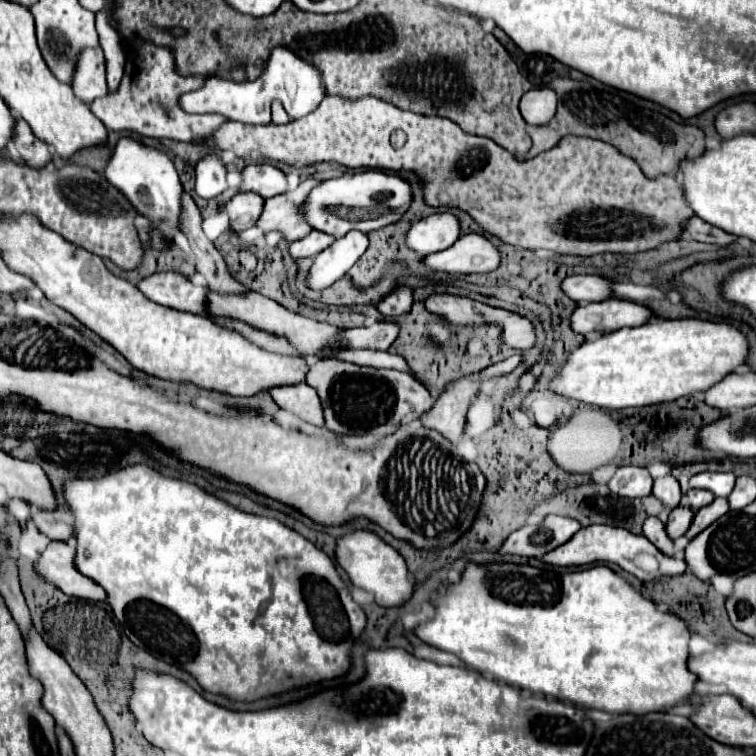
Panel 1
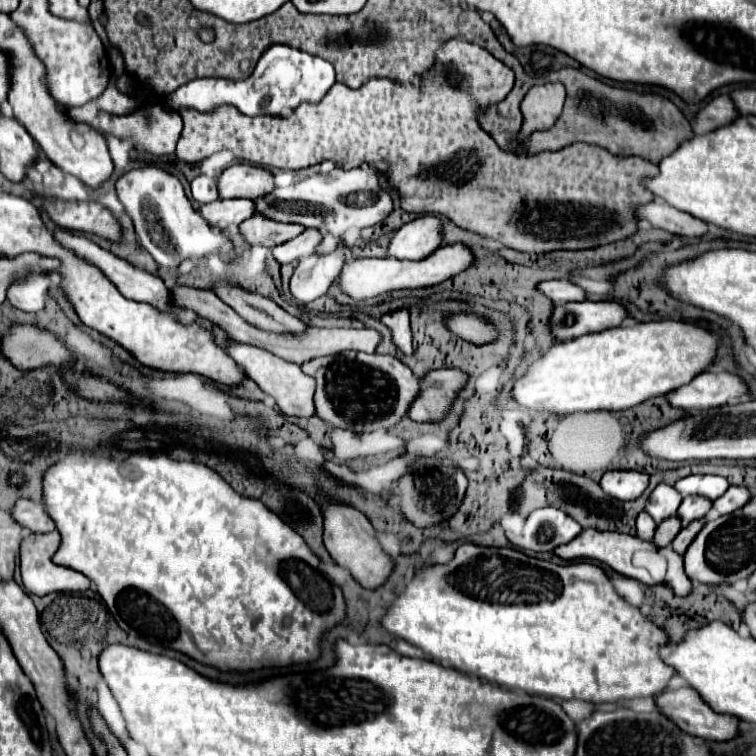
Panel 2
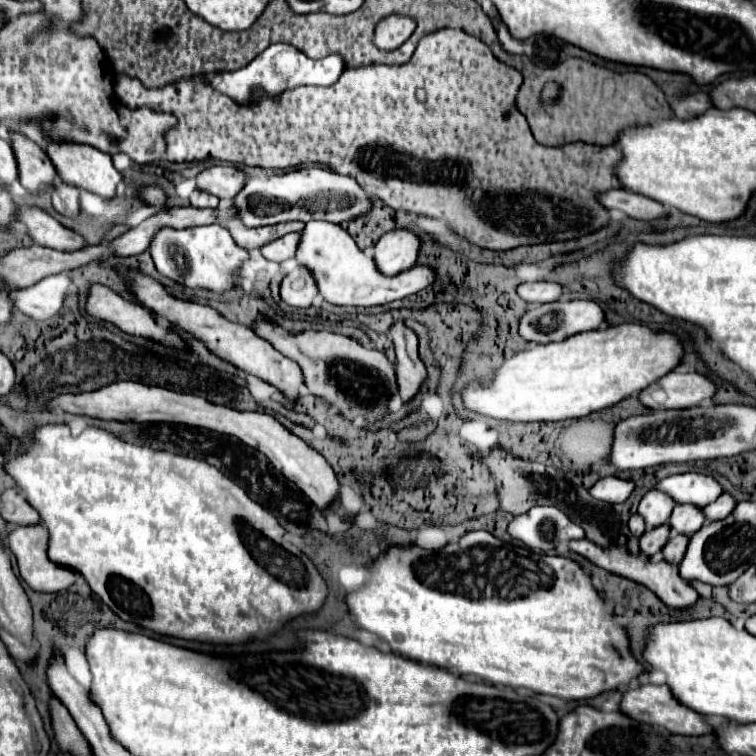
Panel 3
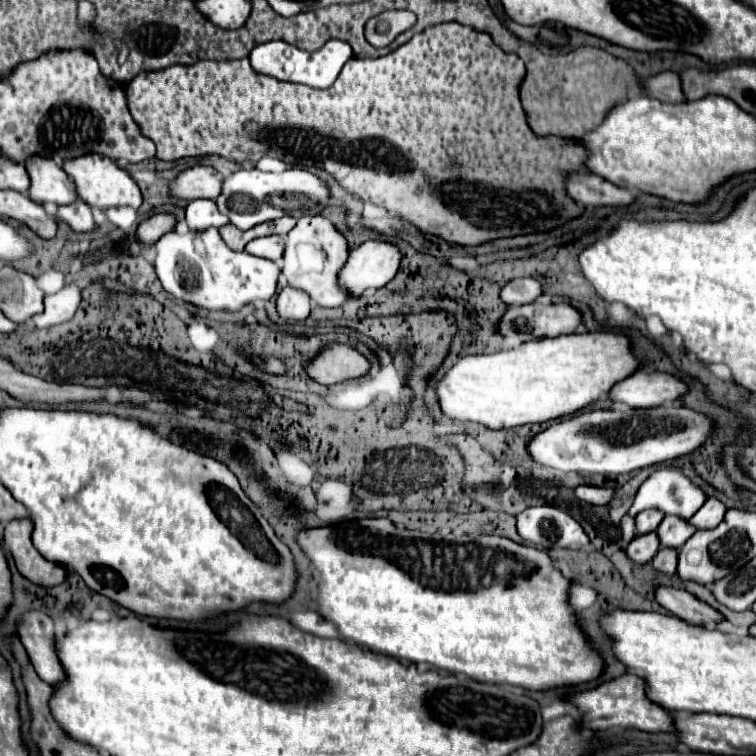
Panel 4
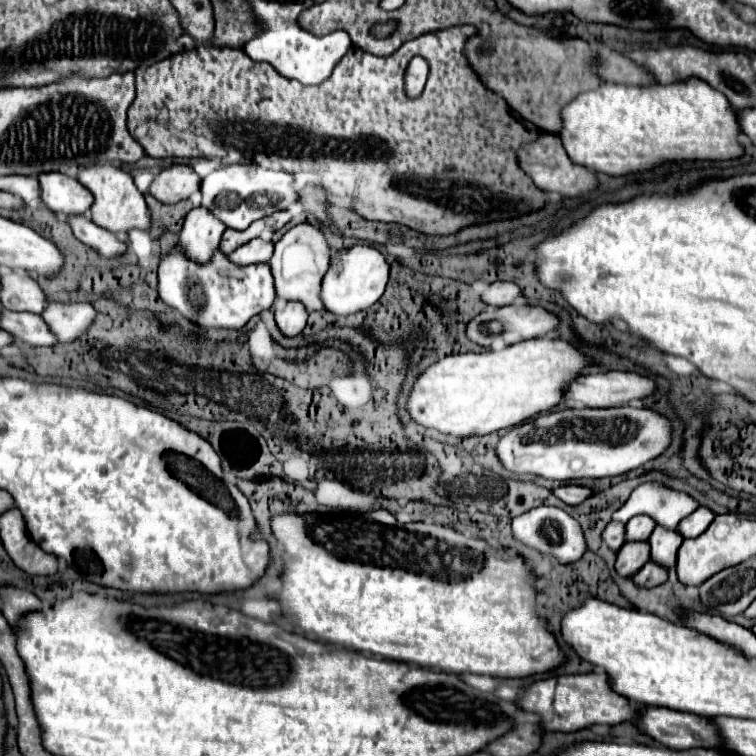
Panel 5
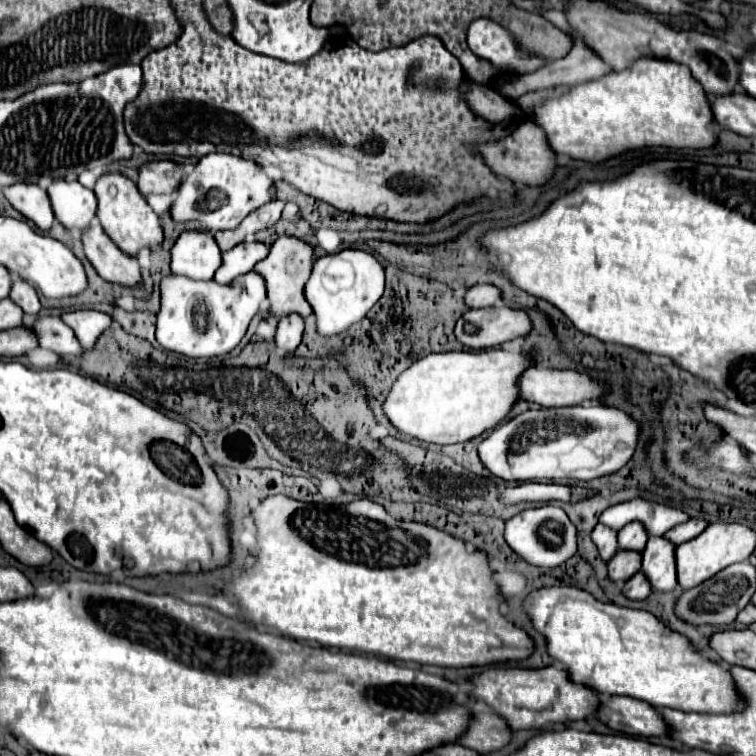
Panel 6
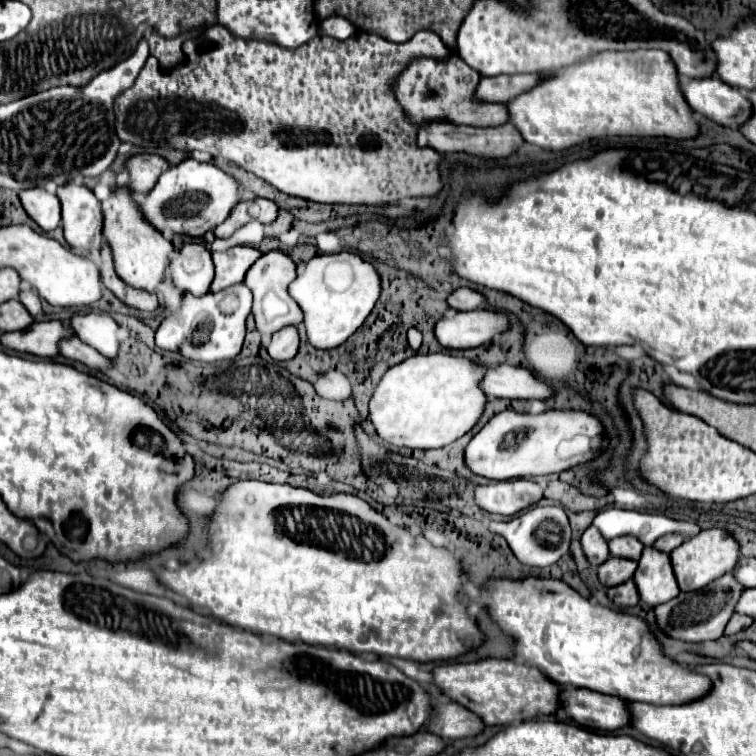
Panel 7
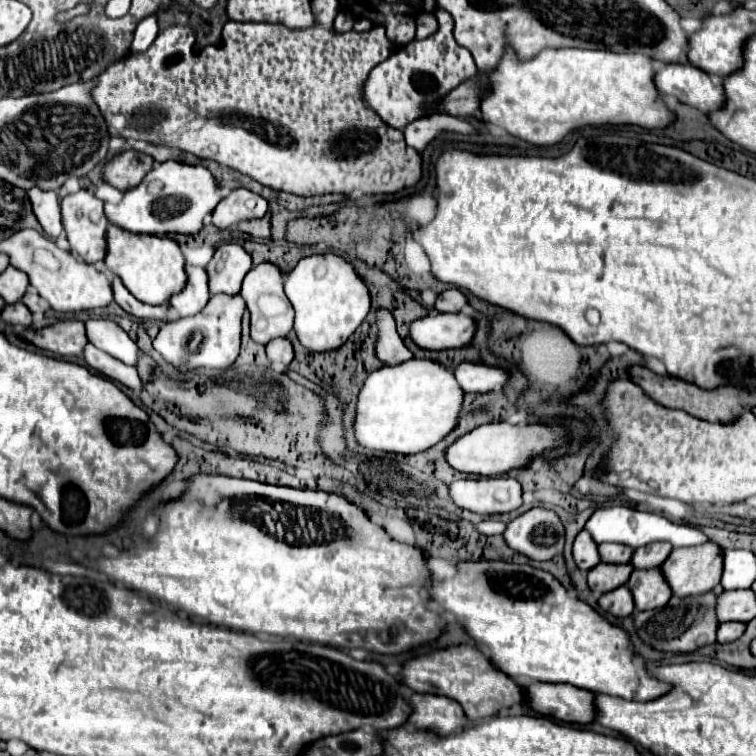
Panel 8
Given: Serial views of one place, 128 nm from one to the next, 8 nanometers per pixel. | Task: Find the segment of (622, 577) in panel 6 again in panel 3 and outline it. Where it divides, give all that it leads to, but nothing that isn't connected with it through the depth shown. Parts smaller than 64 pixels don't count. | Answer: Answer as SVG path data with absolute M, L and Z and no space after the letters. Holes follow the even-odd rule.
M670 524L656 526L656 528L648 530L646 534L642 534L640 552L646 554L646 556L654 556L654 554L658 554L664 548L668 538L670 538Z

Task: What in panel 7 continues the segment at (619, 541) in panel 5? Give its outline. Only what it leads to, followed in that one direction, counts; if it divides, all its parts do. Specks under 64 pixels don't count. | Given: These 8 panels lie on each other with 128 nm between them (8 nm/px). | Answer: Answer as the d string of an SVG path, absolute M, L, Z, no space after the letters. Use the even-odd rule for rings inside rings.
M590 526L582 534L582 550L584 550L584 554L592 566L600 566L610 556L608 540L596 530L596 526Z

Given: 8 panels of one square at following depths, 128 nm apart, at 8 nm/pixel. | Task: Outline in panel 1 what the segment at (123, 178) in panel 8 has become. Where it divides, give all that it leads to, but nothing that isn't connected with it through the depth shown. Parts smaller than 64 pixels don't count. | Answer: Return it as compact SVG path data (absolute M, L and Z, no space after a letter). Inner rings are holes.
M250 164L244 168L242 178L242 190L252 190L256 194L262 194L264 198L278 196L288 188L286 174L270 164Z

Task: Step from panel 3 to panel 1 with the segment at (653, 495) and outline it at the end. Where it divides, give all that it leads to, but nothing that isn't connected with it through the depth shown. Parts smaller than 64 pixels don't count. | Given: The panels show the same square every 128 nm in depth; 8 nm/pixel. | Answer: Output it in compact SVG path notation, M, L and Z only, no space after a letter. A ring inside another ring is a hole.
M666 474L666 476L662 476L662 478L656 478L656 480L654 480L654 490L652 490L652 494L654 494L658 500L662 500L668 510L672 510L672 506L678 506L678 504L680 504L680 498L682 498L682 494L680 494L680 484L678 484L678 480L676 480L672 474Z

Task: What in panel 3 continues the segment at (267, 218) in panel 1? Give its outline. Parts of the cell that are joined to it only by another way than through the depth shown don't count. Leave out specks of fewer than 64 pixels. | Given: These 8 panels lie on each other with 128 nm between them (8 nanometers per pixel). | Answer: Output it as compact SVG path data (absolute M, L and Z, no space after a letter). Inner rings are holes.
M234 218L226 224L226 228L230 230L230 234L238 246L250 250L250 248L260 248L268 242L274 242L276 238L282 238L284 234L300 232L304 228L304 222L282 222L282 224L274 224L274 226L248 228L238 218Z

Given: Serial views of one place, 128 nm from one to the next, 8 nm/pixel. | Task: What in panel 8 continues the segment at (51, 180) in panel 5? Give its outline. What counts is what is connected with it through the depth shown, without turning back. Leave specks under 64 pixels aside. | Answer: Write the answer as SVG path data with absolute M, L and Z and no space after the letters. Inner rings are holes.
M78 190L62 198L62 224L72 252L94 264L106 254L106 226L102 200L90 190Z

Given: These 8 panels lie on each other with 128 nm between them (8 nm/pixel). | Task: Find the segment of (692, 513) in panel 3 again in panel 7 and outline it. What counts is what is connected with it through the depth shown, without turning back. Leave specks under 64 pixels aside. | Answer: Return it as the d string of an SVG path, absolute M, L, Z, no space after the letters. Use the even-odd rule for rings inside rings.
M652 546L644 548L638 560L634 582L638 586L640 600L648 606L658 606L662 602L668 602L680 592L670 564L670 554L660 552Z

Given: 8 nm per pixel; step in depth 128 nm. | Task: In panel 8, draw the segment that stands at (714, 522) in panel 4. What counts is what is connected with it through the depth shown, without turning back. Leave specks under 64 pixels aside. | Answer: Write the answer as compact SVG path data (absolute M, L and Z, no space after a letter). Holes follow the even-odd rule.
M654 542L650 546L642 546L634 552L632 564L634 568L654 568L654 566L662 566L662 562L668 558L668 554L672 552L672 544L670 542Z

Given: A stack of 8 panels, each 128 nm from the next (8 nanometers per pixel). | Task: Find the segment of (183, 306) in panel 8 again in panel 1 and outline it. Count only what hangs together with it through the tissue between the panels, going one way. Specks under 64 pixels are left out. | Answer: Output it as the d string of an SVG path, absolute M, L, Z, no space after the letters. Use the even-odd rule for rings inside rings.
M206 154L196 164L196 194L202 198L214 198L228 188L226 166L218 154Z

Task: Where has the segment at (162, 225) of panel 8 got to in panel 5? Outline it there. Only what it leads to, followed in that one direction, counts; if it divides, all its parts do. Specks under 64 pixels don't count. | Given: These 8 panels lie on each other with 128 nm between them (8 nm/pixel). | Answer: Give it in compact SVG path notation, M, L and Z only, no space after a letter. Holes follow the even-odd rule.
M232 164L208 174L202 180L202 206L212 210L228 228L246 230L254 220L270 216L278 210L288 210L298 202L298 192L292 188L292 174L260 168L258 164Z

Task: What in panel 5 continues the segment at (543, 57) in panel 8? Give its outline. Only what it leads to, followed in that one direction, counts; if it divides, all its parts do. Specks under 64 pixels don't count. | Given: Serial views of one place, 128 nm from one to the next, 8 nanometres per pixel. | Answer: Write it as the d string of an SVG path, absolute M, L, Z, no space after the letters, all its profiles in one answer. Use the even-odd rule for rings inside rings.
M686 80L686 82L678 82L672 86L646 86L646 88L638 88L638 86L622 86L622 84L614 84L614 82L604 82L602 86L598 86L596 90L584 92L580 94L576 100L572 100L564 110L562 110L562 118L564 118L564 126L560 132L564 150L568 152L568 156L572 158L574 164L586 166L592 172L600 172L600 174L608 174L608 176L626 176L626 174L636 174L636 172L648 172L656 166L662 166L664 162L688 162L688 160L710 160L710 162L718 162L718 160L734 160L744 156L744 146L738 142L738 134L742 132L738 126L738 116L734 112L734 108L730 106L728 98L722 96L718 90L714 90L712 86L708 86L702 80Z

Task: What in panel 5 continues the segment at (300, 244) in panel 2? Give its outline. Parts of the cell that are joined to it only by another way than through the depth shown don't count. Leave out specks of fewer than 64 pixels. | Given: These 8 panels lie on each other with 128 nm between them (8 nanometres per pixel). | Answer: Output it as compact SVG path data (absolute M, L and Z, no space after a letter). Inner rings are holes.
M254 238L248 244L240 246L230 254L230 260L248 266L248 264L258 264L258 262L268 262L274 252L274 242L266 242L262 238Z

